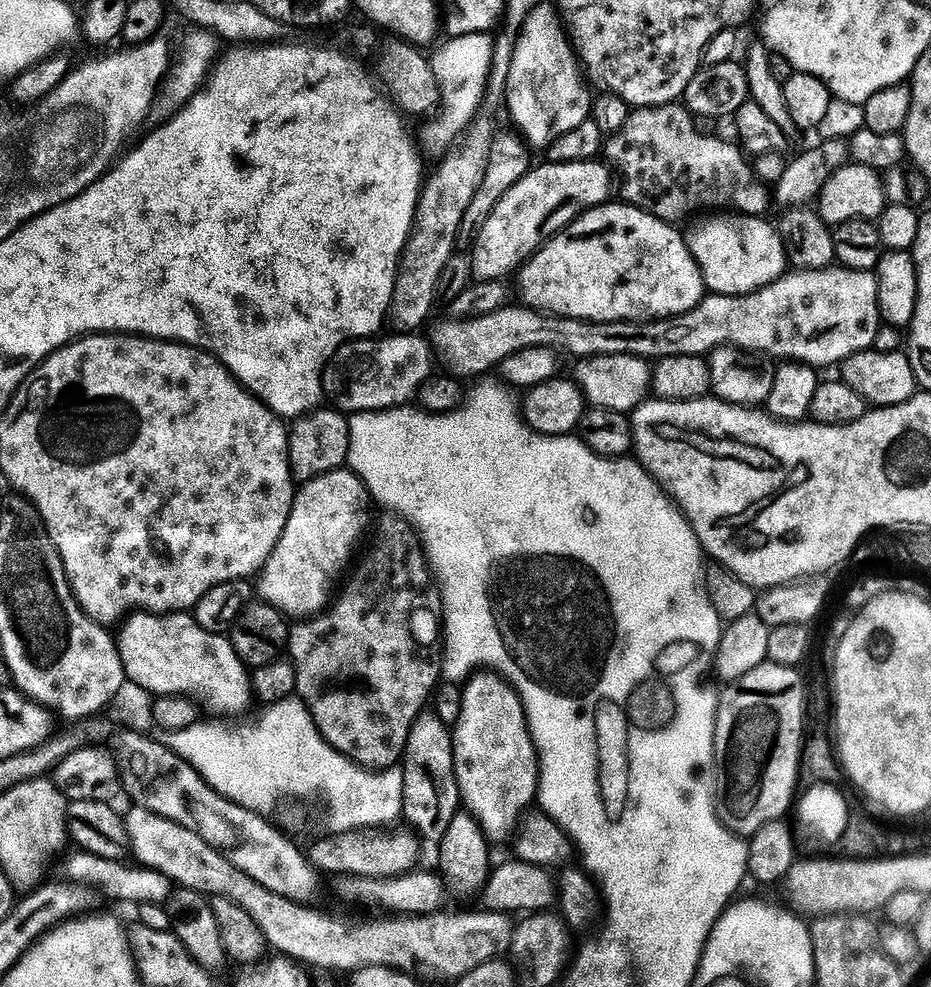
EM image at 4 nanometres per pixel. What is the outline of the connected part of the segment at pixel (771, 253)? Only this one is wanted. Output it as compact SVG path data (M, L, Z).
M734 214L709 220L712 221L689 233L687 244L700 267L705 287L711 293L722 296L753 294L775 285L787 271L784 241L777 227L767 219Z

